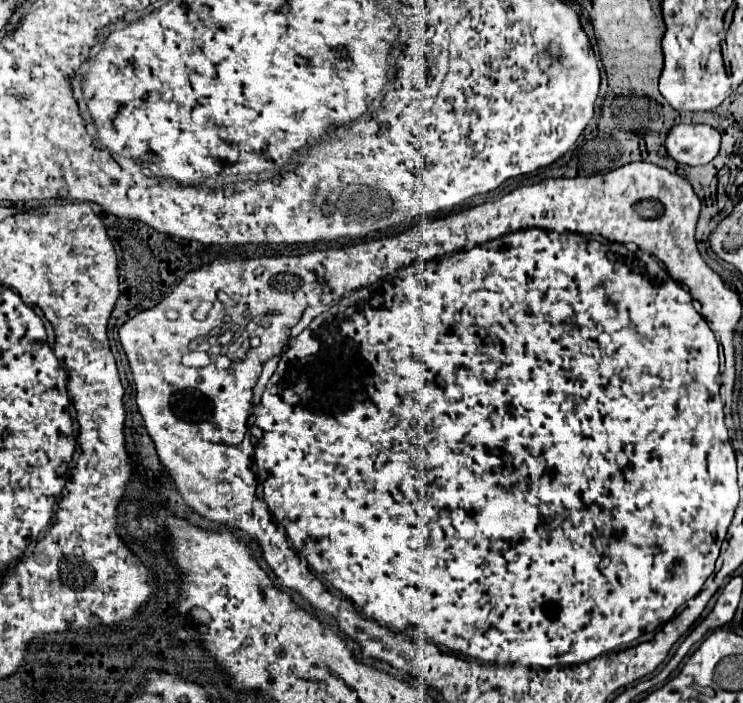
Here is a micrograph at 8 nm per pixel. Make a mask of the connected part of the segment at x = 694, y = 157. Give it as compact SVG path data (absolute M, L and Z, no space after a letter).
M677 124L667 134L667 152L679 164L709 164L721 146L721 134L707 124Z

